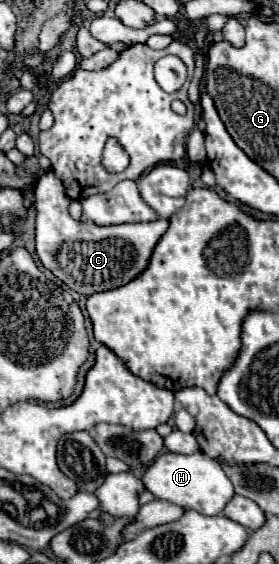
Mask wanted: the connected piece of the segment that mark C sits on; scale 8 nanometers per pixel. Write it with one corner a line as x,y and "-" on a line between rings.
51,171
35,183
35,209
37,209
37,257
57,279
69,289
91,295
107,289
121,287
135,279
149,263
151,251
159,237
167,231
167,221
157,219
149,223
109,225
99,227
91,221
75,221
67,207
71,199
65,195
63,185

